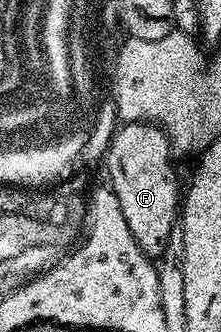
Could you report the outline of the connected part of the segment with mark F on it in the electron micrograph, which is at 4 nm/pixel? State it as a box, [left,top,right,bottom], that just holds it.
[104,122,180,260]

